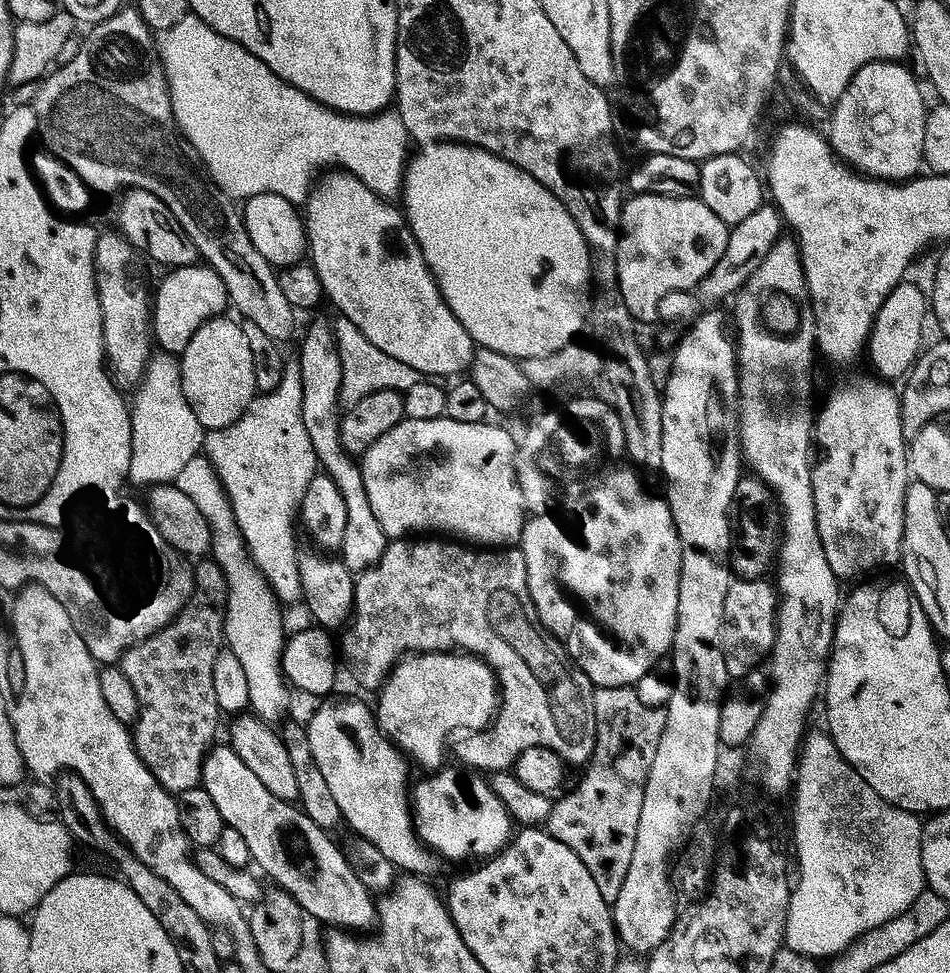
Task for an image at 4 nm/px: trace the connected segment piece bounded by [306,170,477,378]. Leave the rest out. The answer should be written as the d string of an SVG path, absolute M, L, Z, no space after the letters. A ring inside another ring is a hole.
M343 170L329 171L327 175L313 187L312 194L309 196L306 205L306 248L310 253L310 264L316 269L316 274L321 280L321 286L324 289L325 297L327 297L329 301L332 299L333 306L340 311L339 315L345 320L354 322L354 326L360 328L360 333L370 342L374 342L374 346L378 346L378 350L382 350L382 354L390 354L390 358L398 358L398 362L410 366L424 378L440 378L436 376L456 375L456 377L459 377L461 374L467 373L469 369L471 369L472 359L476 356L477 345L474 343L472 335L462 326L462 322L458 322L458 318L452 313L450 306L444 300L444 295L440 293L440 287L436 284L436 279L432 276L432 271L428 268L428 263L422 254L422 250L418 246L418 242L414 238L411 228L408 226L403 211L401 211L399 207L392 207L396 206L382 199L378 194L374 194L374 190L367 188L367 186L365 186L357 176L353 176L351 172Z

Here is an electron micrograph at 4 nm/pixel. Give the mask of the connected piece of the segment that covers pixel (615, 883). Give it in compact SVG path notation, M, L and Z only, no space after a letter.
M635 687L597 688L594 710L596 749L591 764L587 765L588 773L569 796L561 795L553 803L546 830L586 862L586 870L594 874L602 898L615 902L618 894L622 894L626 874L630 874L630 862L634 862L638 822L642 822L648 779L668 714L665 709L644 705Z

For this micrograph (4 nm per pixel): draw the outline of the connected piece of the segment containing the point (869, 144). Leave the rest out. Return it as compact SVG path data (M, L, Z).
M881 62L858 70L842 98L834 105L836 113L832 116L832 136L830 135L833 152L849 168L873 180L907 182L917 179L925 167L924 147L930 104L924 101L924 92L920 89L915 74L904 66L900 62Z

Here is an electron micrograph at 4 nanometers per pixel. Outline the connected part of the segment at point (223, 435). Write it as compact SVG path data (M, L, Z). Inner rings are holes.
M285 375L279 391L272 395L261 395L253 400L244 417L237 424L215 429L204 441L203 455L212 463L216 476L224 487L228 501L232 504L232 513L240 535L254 561L255 567L270 581L277 597L286 602L292 595L297 595L298 584L284 571L288 564L280 557L280 552L272 548L279 536L288 536L297 521L300 504L304 501L310 482L318 475L316 452L312 448L310 434L304 431L304 414L302 411L302 393L300 382L295 375Z

